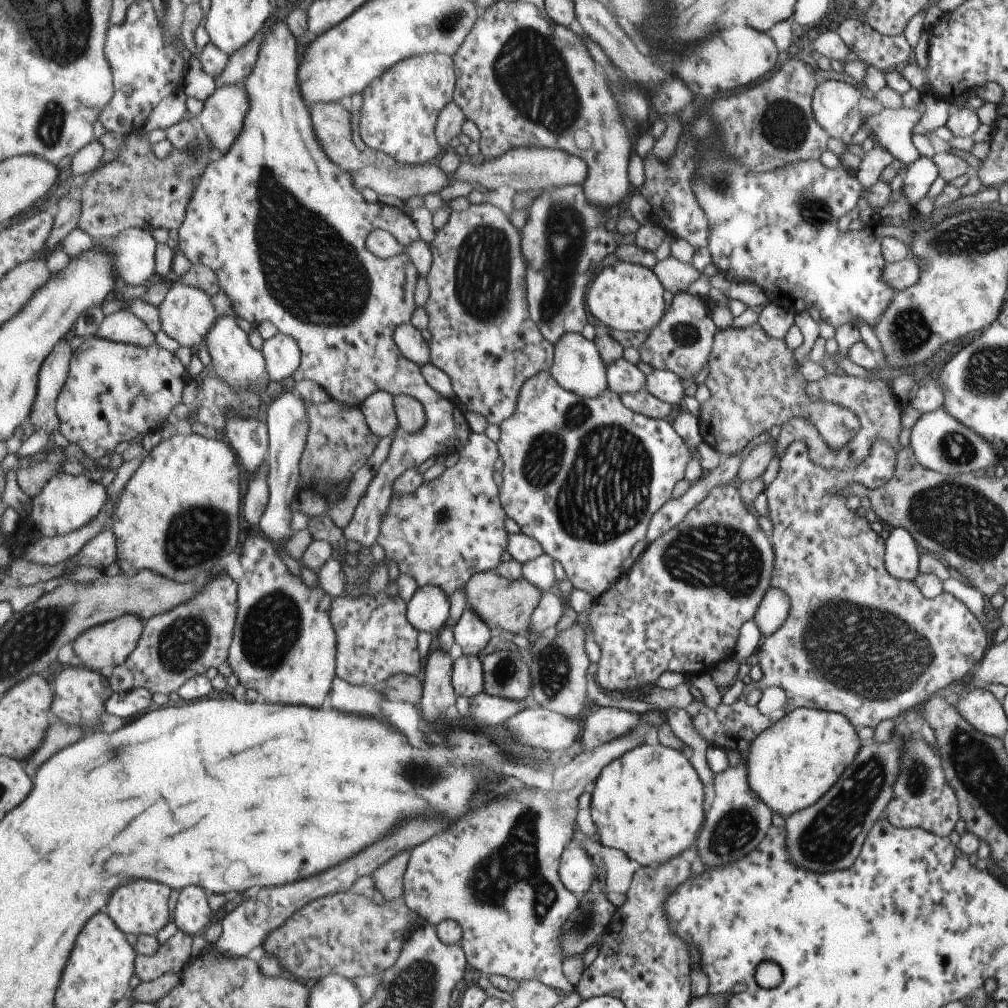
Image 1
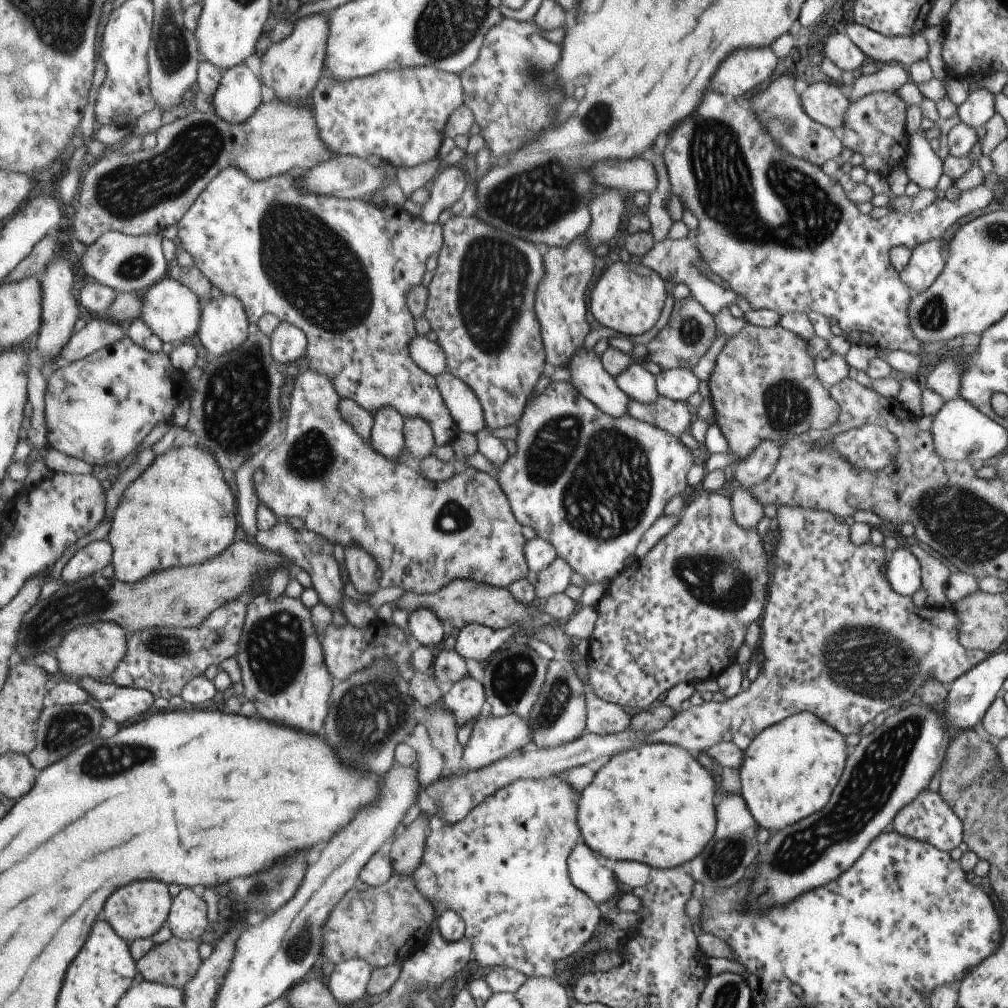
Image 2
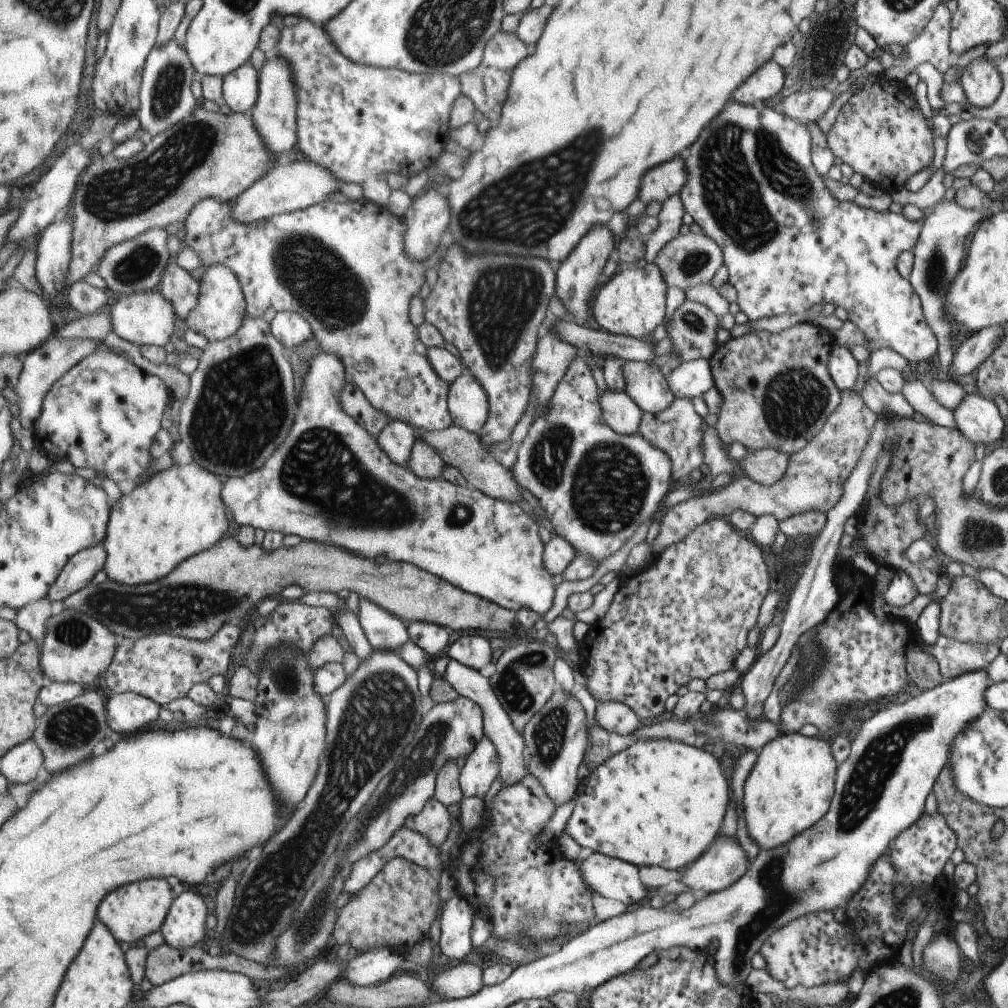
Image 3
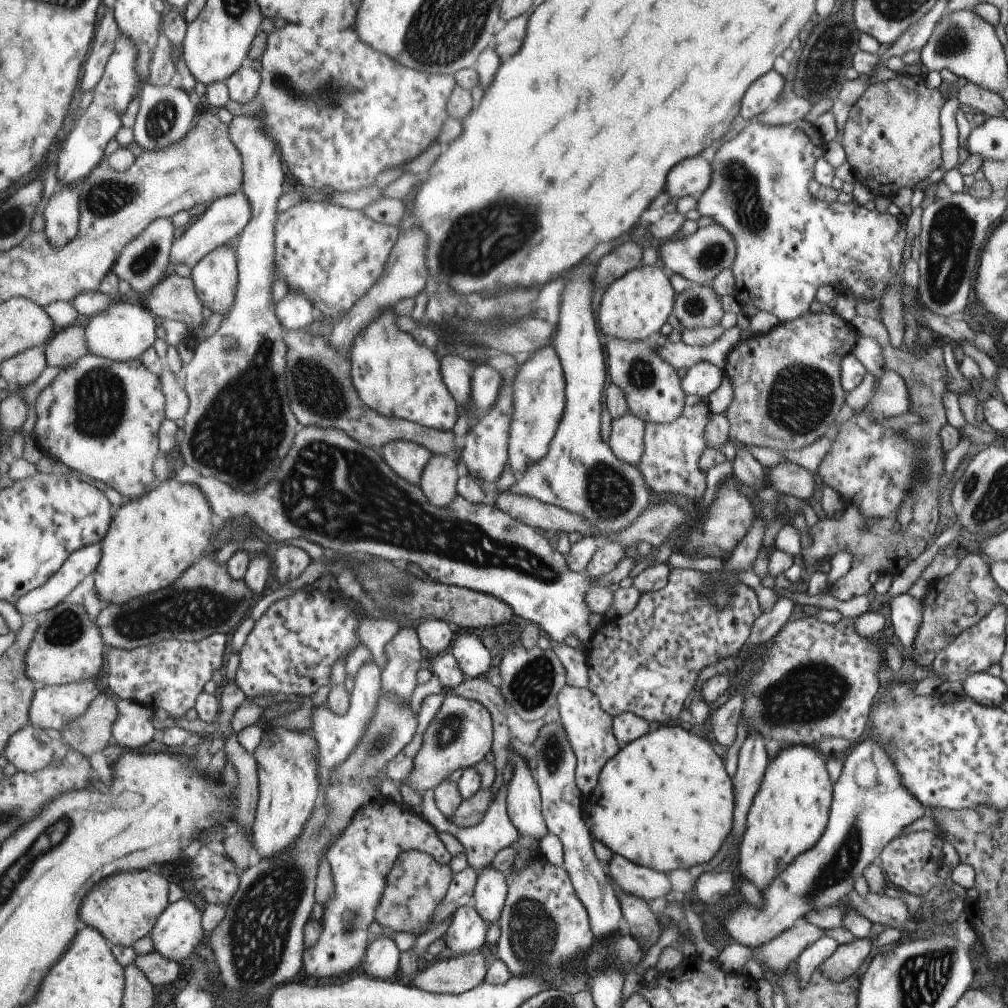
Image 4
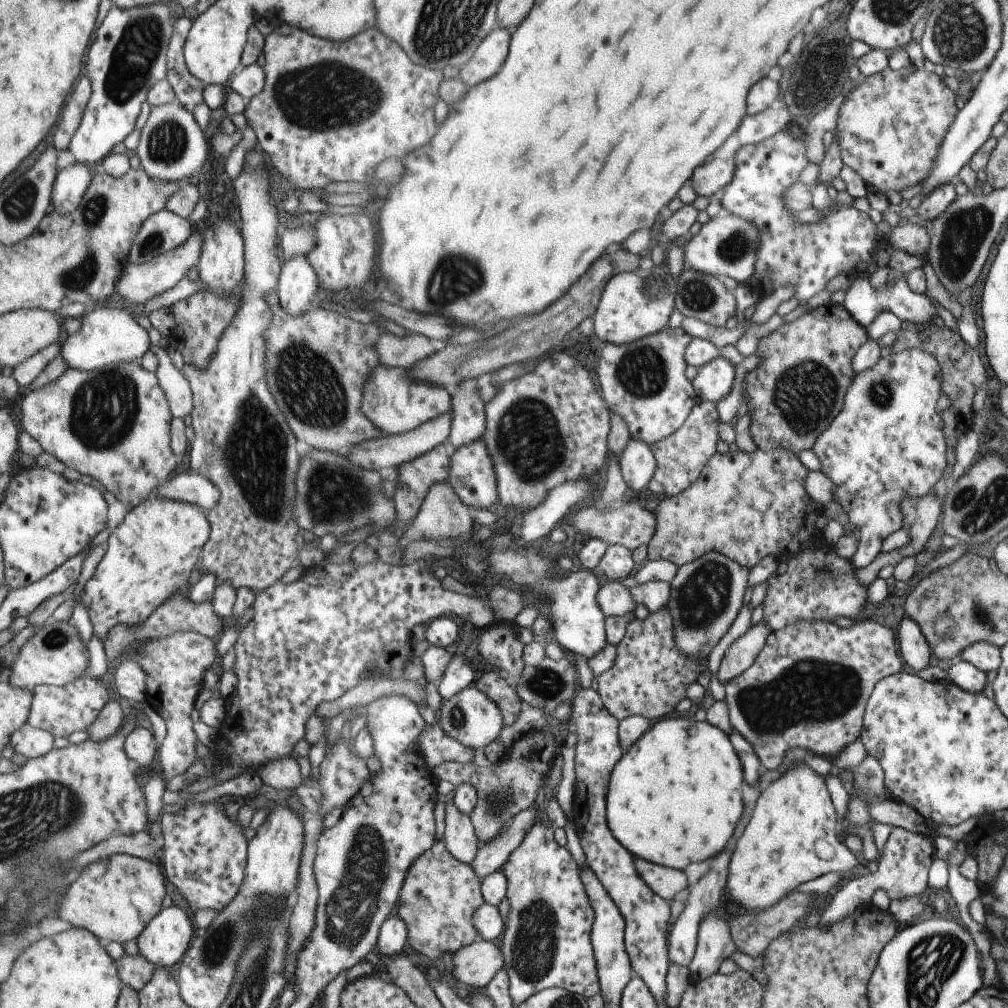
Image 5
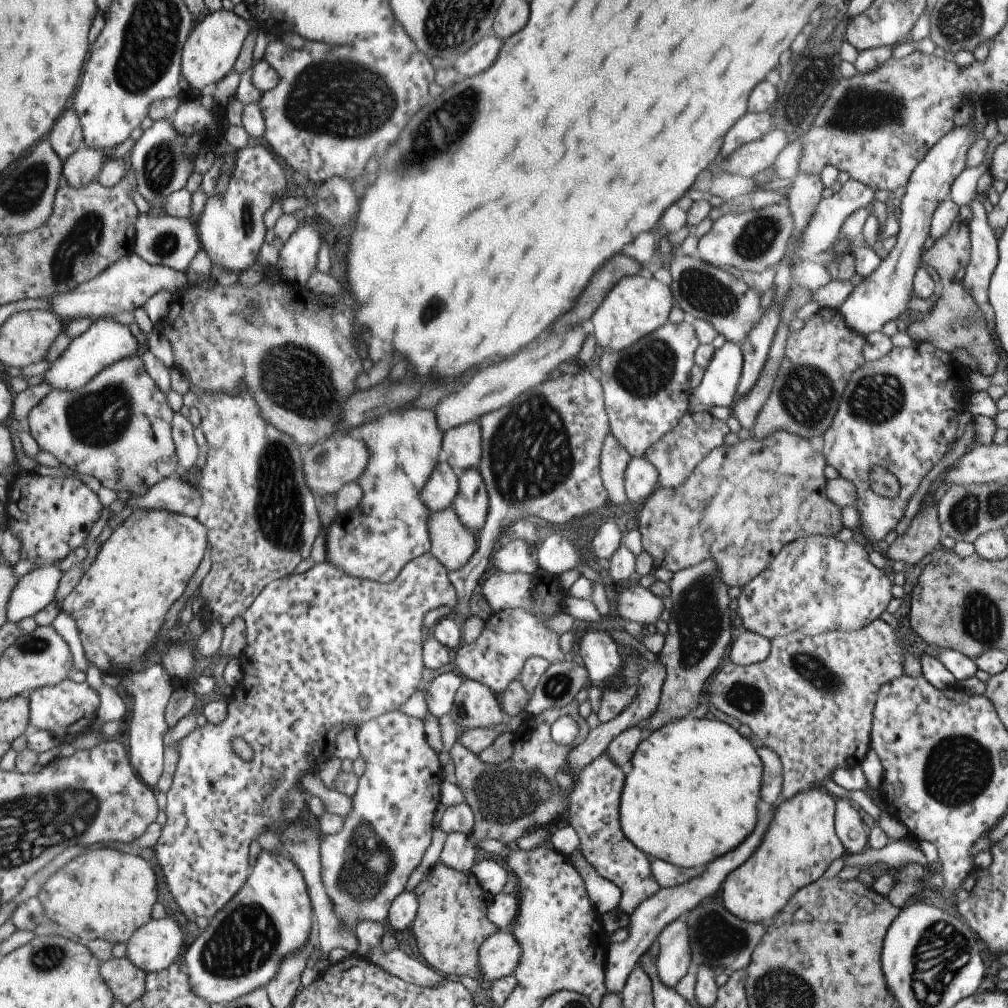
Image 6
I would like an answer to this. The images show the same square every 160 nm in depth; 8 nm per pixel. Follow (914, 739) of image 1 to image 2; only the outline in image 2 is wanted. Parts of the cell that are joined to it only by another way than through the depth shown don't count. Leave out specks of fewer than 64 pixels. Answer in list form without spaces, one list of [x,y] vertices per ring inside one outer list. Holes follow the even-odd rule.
[[[927,788],[911,800],[911,804],[903,806],[895,816],[891,829],[903,838],[912,838],[925,844],[931,844],[939,852],[949,853],[962,842],[962,825],[959,818],[953,814],[951,808],[943,802],[937,792],[929,792]]]

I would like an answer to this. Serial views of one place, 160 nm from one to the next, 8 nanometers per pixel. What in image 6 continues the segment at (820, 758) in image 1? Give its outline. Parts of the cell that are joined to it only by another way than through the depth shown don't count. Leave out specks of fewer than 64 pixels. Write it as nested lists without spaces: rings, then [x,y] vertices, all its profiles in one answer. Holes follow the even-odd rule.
[[[810,787],[805,792],[799,792],[795,798],[778,802],[773,814],[775,816],[771,818],[757,852],[751,854],[741,866],[735,868],[723,880],[720,887],[723,907],[727,908],[727,911],[731,912],[736,918],[749,920],[751,923],[770,921],[799,888],[820,878],[832,860],[839,858],[841,854],[845,854],[835,833],[834,802],[829,797],[829,793],[821,787]]]

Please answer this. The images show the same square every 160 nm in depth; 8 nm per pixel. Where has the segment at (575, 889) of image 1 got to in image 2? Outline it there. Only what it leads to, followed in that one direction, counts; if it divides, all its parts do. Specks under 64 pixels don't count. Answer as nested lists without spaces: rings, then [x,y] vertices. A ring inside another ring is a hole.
[[[581,840],[571,852],[568,867],[572,883],[597,905],[605,903],[617,892],[619,882],[613,872],[601,866]]]

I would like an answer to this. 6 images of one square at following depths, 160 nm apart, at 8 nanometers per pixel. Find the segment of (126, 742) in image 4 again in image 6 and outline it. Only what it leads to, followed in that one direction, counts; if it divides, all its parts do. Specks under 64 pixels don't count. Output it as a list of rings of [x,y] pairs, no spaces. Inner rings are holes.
[[[151,664],[143,672],[134,671],[121,677],[119,689],[125,690],[133,695],[135,701],[129,726],[129,748],[131,748],[131,763],[138,769],[139,776],[151,788],[156,788],[164,772],[165,766],[165,732],[167,732],[167,722],[165,722],[165,710],[177,689],[175,680],[169,676],[165,670],[165,664]]]

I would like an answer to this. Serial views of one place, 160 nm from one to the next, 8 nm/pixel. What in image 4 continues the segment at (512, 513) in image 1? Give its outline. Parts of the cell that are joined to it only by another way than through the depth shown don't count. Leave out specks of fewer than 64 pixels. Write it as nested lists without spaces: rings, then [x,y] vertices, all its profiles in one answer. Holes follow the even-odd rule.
[[[585,262],[567,272],[567,280],[563,280],[555,338],[550,346],[558,354],[565,370],[565,410],[547,456],[541,458],[539,464],[533,464],[527,476],[518,478],[517,484],[510,489],[515,494],[579,514],[581,518],[585,516],[587,524],[595,530],[615,534],[627,528],[653,498],[638,468],[615,458],[607,442],[599,436],[599,412],[601,394],[604,394],[606,386],[606,369],[591,316],[593,272],[595,262]]]

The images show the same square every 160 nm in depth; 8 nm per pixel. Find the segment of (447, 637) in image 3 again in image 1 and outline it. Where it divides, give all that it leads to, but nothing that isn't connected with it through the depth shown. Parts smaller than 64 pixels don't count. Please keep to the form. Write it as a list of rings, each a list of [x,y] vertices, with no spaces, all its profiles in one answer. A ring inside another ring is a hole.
[[[419,587],[408,602],[409,622],[419,631],[435,634],[450,619],[450,596],[443,587]]]

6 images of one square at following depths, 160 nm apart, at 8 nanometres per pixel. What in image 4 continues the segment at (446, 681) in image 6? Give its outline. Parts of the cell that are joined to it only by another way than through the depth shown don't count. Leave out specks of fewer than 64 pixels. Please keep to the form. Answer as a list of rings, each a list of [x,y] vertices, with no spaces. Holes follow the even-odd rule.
[[[471,633],[459,635],[452,645],[452,654],[458,660],[465,678],[485,677],[491,670],[491,652],[482,638]]]

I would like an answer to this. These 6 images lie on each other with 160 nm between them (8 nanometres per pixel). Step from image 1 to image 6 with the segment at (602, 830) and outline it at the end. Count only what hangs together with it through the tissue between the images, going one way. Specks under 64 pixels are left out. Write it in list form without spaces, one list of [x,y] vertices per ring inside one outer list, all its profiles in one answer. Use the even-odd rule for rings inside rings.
[[[691,715],[663,724],[660,728],[656,728],[644,735],[631,756],[631,770],[627,772],[627,776],[624,776],[623,788],[619,798],[619,826],[621,826],[623,836],[635,848],[641,849],[643,854],[647,854],[650,858],[663,860],[669,865],[674,865],[678,868],[694,869],[695,867],[704,867],[709,862],[713,862],[716,858],[723,856],[723,854],[731,852],[753,830],[755,814],[757,814],[755,804],[761,801],[759,788],[762,787],[763,762],[749,741],[742,737],[737,730],[733,730],[731,726],[725,724],[725,722],[719,722],[719,720],[715,719],[707,720],[704,717],[698,720],[693,716],[691,717]]]

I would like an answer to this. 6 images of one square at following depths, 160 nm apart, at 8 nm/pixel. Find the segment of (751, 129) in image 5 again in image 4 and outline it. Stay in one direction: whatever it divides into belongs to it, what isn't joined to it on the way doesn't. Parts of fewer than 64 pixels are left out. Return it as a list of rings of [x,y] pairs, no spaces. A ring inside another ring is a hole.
[[[793,96],[791,100],[789,98],[778,100],[759,114],[756,120],[765,126],[787,126],[787,124],[804,120],[811,108],[812,104],[809,100],[803,100],[801,96]]]

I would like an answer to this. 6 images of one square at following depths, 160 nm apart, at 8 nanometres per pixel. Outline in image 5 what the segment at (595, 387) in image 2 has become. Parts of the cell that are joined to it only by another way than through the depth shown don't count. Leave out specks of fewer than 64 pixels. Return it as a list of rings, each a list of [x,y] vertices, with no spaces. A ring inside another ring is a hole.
[[[630,437],[619,454],[619,470],[625,485],[636,492],[647,488],[655,468],[655,458],[647,444],[641,440],[631,440]]]

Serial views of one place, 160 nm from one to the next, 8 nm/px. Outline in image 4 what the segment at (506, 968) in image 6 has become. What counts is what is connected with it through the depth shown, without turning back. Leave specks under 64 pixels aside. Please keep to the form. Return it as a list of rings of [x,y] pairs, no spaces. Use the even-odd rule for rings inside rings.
[[[467,952],[424,967],[422,974],[415,976],[410,983],[403,978],[399,980],[434,994],[459,995],[485,983],[488,970],[485,958],[479,952]]]

